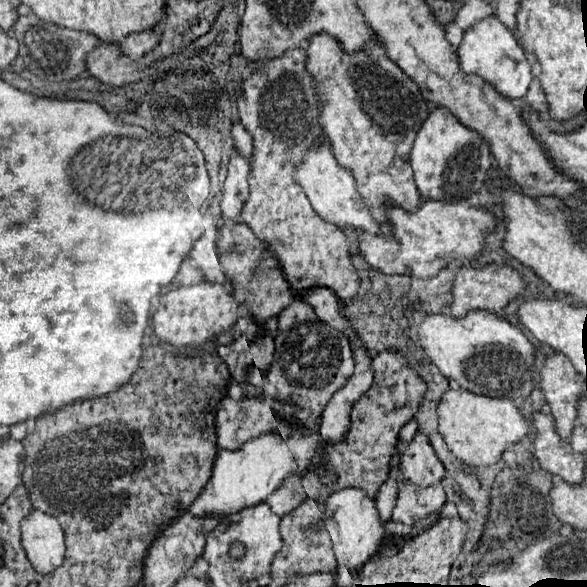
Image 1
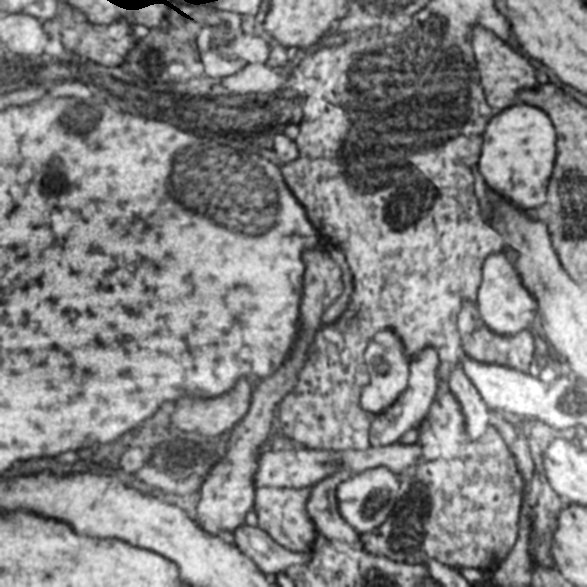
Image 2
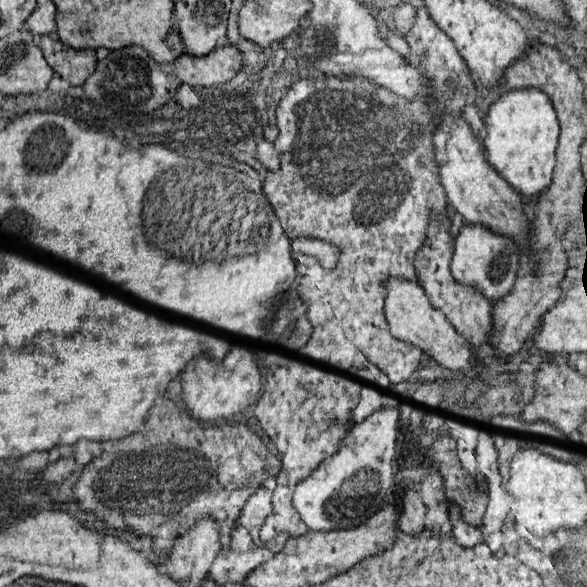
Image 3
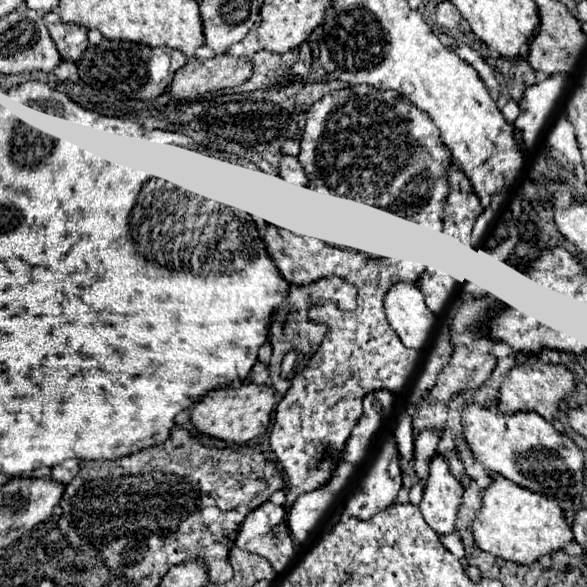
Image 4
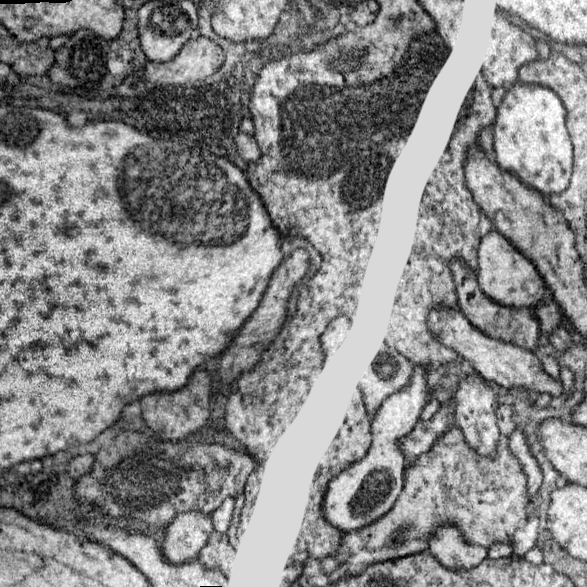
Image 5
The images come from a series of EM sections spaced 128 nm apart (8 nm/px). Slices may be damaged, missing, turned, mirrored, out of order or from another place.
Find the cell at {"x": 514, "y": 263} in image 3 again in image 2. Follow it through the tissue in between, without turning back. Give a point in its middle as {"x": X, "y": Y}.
{"x": 503, "y": 304}

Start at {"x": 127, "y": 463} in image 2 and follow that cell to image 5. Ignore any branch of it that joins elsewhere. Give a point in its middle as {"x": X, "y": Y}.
{"x": 81, "y": 466}

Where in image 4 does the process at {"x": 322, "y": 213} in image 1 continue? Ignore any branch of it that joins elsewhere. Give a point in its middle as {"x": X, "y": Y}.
{"x": 417, "y": 329}

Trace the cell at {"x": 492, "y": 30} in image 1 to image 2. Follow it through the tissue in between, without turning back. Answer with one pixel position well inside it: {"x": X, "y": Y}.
{"x": 518, "y": 148}

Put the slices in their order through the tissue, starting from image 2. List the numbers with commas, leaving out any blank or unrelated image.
2, 5, 3, 4, 1

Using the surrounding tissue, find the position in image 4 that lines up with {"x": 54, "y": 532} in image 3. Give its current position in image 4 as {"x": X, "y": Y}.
{"x": 50, "y": 547}

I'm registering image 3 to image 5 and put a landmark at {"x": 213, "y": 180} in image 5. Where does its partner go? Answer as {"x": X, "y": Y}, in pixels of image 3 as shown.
{"x": 241, "y": 190}

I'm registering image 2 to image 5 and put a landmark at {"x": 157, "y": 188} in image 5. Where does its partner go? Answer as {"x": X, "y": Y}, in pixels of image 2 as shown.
{"x": 193, "y": 183}

